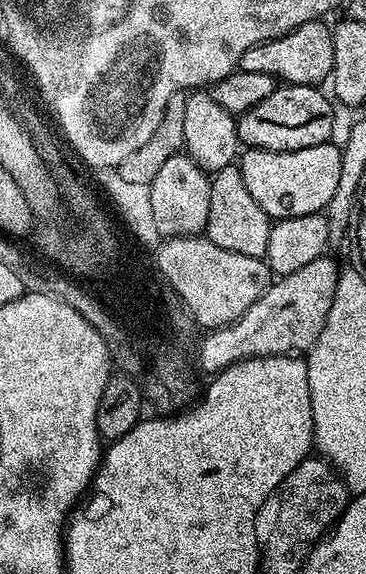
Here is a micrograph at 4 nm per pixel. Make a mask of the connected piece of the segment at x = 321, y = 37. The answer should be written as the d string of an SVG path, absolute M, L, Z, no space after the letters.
M323 19L311 20L293 32L256 44L242 54L239 70L254 70L257 74L270 74L284 84L311 84L320 86L331 77L334 66L334 46L331 27Z

